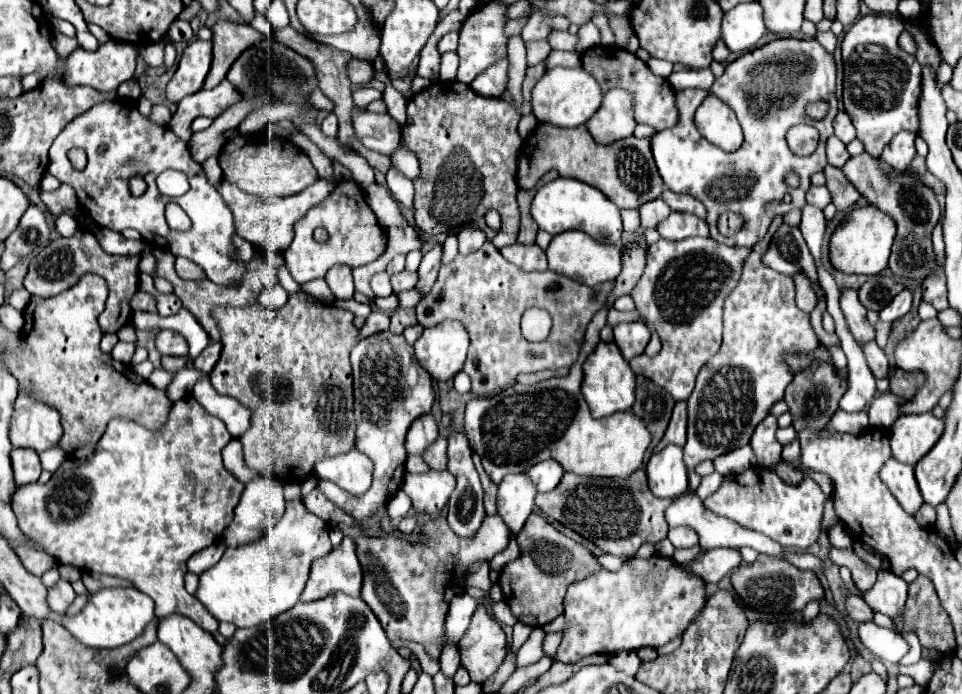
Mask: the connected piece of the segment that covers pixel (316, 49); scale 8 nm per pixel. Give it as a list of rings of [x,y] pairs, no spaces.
[[[290,25],[284,27],[284,29],[274,29],[274,39],[276,39],[278,43],[294,49],[296,53],[308,57],[308,59],[314,63],[314,67],[316,67],[316,71],[318,71],[318,77],[320,77],[322,93],[324,93],[328,99],[332,99],[332,103],[334,103],[334,113],[336,113],[338,123],[340,123],[340,131],[338,131],[340,143],[346,145],[346,147],[350,147],[350,149],[356,151],[358,155],[362,155],[372,169],[382,171],[382,173],[388,173],[388,169],[390,169],[390,159],[388,159],[386,155],[382,155],[382,153],[374,153],[372,149],[366,149],[364,145],[360,145],[360,141],[358,141],[358,137],[356,137],[356,131],[354,131],[354,127],[352,127],[354,111],[360,109],[360,107],[356,107],[356,103],[352,101],[352,85],[350,85],[350,81],[346,79],[346,73],[344,73],[344,65],[352,59],[352,55],[348,55],[348,53],[344,53],[344,51],[338,51],[338,49],[334,49],[334,47],[322,45],[322,43],[310,39],[310,37],[304,37],[302,33],[294,31]]]

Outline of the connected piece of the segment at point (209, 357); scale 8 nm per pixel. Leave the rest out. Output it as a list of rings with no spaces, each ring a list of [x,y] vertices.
[[[210,343],[198,359],[194,359],[194,367],[196,369],[204,369],[204,373],[210,373],[214,369],[214,365],[220,359],[220,351],[222,351],[222,343]]]

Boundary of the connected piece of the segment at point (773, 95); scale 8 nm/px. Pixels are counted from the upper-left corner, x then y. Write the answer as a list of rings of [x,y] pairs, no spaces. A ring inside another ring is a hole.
[[[778,39],[778,41],[772,41],[760,49],[754,49],[742,57],[738,57],[736,61],[732,61],[724,75],[720,79],[714,81],[712,89],[710,89],[718,99],[722,99],[726,105],[730,105],[742,125],[742,131],[744,131],[744,143],[738,151],[734,153],[728,153],[720,147],[716,147],[714,143],[708,143],[708,139],[704,139],[700,135],[700,131],[696,129],[694,125],[694,111],[698,109],[698,105],[704,101],[704,97],[708,95],[708,91],[702,91],[702,89],[684,89],[684,91],[678,91],[676,93],[676,105],[680,109],[680,121],[676,127],[672,129],[664,129],[664,131],[658,131],[654,133],[654,137],[650,139],[652,141],[652,153],[654,153],[654,161],[656,161],[656,167],[658,167],[658,173],[660,177],[664,179],[666,187],[674,193],[688,193],[696,199],[700,199],[708,211],[708,225],[710,225],[710,237],[716,239],[718,243],[724,243],[724,245],[732,245],[732,247],[752,247],[756,241],[760,241],[760,237],[764,237],[764,233],[768,231],[768,225],[772,223],[772,217],[778,215],[778,213],[786,213],[794,207],[804,207],[806,205],[806,189],[810,187],[810,175],[812,173],[818,173],[818,171],[824,171],[826,167],[826,153],[824,153],[824,145],[826,145],[826,139],[832,135],[832,121],[838,113],[838,101],[836,101],[836,63],[834,63],[834,57],[818,43],[818,41],[810,41],[810,39],[804,39],[804,41],[798,41],[798,39]],[[768,65],[768,89],[766,87],[760,87],[760,95],[758,93],[752,93],[752,85],[754,85],[754,75]],[[818,99],[824,99],[830,103],[830,111],[828,115],[822,119],[822,121],[812,121],[806,113],[804,113],[804,107],[810,103],[810,101],[818,101]],[[800,123],[808,123],[812,127],[818,129],[820,133],[820,141],[818,141],[818,147],[812,155],[808,157],[798,157],[794,155],[790,149],[788,149],[788,143],[786,143],[786,131],[792,127],[792,125],[800,125]],[[788,173],[796,173],[800,177],[800,187],[794,189],[786,183],[786,175]],[[784,195],[790,195],[790,203],[784,203]],[[724,211],[734,211],[734,213],[740,213],[744,217],[744,227],[734,235],[734,237],[722,237],[716,229],[716,219],[720,213]]]

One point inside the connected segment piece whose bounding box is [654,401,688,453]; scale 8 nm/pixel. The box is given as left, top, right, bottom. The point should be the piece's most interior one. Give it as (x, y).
(676, 433)

